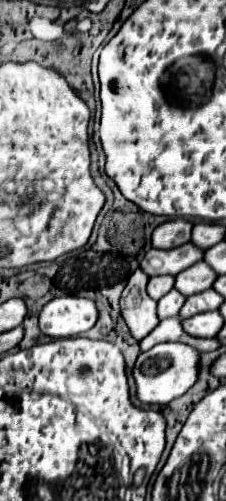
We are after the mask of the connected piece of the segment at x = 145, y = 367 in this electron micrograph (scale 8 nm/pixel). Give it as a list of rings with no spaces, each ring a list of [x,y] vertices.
[[[181,342],[157,344],[147,352],[141,352],[135,366],[133,378],[137,384],[137,398],[143,404],[167,404],[177,396],[183,396],[197,380],[199,352]]]

